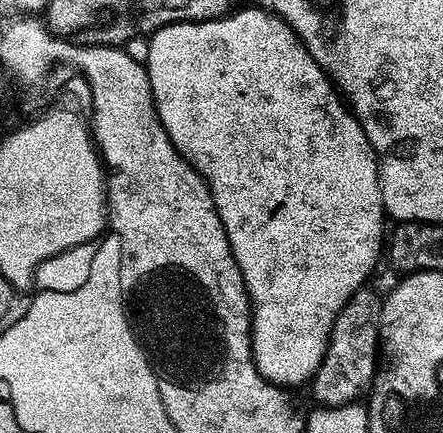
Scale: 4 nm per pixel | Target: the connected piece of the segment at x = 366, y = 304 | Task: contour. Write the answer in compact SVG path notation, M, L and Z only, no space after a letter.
M364 286L349 298L349 302L337 316L337 322L331 331L331 340L327 344L327 353L321 362L321 366L315 372L313 387L315 396L320 405L328 407L339 407L360 399L359 395L370 389L372 380L375 379L377 371L377 353L379 350L379 319L383 313L383 300L375 292L370 292L370 287Z

